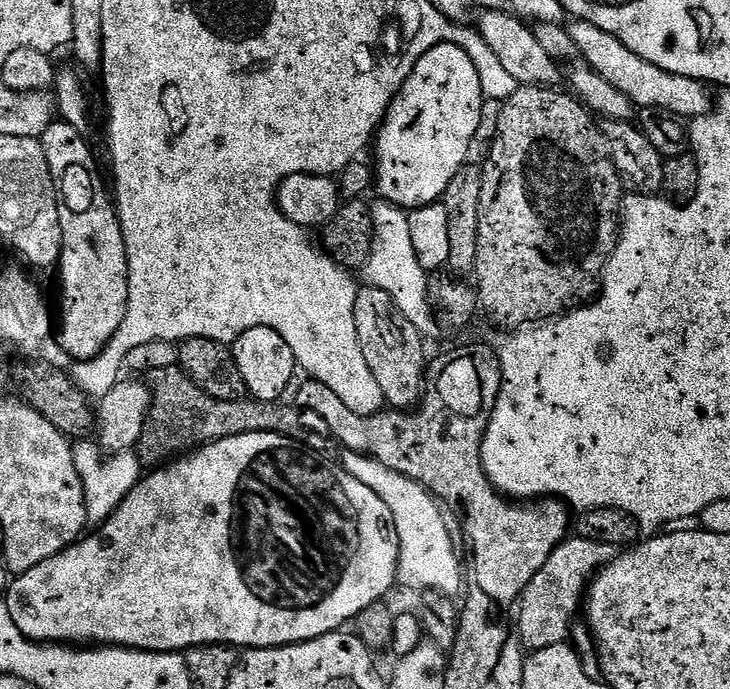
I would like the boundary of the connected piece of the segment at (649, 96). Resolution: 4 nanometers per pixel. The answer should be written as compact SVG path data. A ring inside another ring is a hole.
M573 19L571 23L567 25L568 33L576 52L584 55L581 56L583 63L602 74L602 78L606 78L606 82L610 82L614 90L622 90L622 94L626 94L626 98L630 98L630 102L637 109L661 108L670 110L681 118L695 118L709 111L709 89L701 81L689 76L675 76L654 66L654 62L638 58L638 54L634 54L634 50L626 50L626 46L622 46L622 42L614 38L614 34L606 34L606 30L598 30L598 26L590 22Z

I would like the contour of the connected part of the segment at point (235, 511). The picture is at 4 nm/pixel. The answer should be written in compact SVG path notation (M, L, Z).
M252 432L252 433L250 433L250 434L242 434L242 435L241 435L241 436L231 436L231 437L230 437L230 438L226 438L226 439L225 439L225 440L213 440L213 441L212 441L212 443L210 443L210 444L205 444L205 445L203 445L203 446L201 446L201 447L199 447L199 448L197 448L197 449L195 449L195 450L192 450L192 451L189 451L189 452L188 452L188 453L187 453L187 454L184 454L184 455L181 455L181 456L180 456L180 457L179 457L179 458L176 458L176 459L180 459L180 458L181 458L181 460L176 460L176 461L174 461L174 462L173 462L173 464L171 464L171 462L168 462L168 463L165 463L165 464L164 464L164 465L163 465L163 466L160 466L160 467L157 467L157 468L156 468L156 469L155 469L155 470L152 470L152 471L149 471L149 472L152 472L152 473L150 473L150 474L149 474L149 476L148 476L148 473L147 473L147 475L145 475L145 476L144 476L144 477L143 477L143 478L141 478L141 479L140 479L140 480L139 480L139 481L138 481L138 482L137 482L137 484L136 484L136 485L135 485L135 486L133 486L133 489L132 489L132 490L130 490L130 492L129 492L129 493L128 493L128 494L126 494L126 496L125 496L125 498L124 498L124 500L123 500L123 501L122 501L122 502L121 502L121 504L120 504L120 505L118 505L118 507L117 507L117 508L116 508L116 509L114 509L114 510L113 510L113 512L112 512L112 515L111 515L111 516L109 516L109 518L108 518L108 519L107 519L107 520L105 520L105 521L104 521L104 522L103 522L103 523L101 523L101 524L100 524L100 525L99 525L99 527L97 527L97 528L96 528L96 529L95 529L95 530L97 530L97 532L96 532L96 533L94 533L94 534L93 534L93 536L91 536L91 534L88 534L88 535L85 535L85 536L84 536L84 537L83 537L83 538L81 538L81 539L79 539L79 540L77 540L77 541L76 541L76 543L74 543L74 544L71 544L71 546L69 546L69 547L68 547L68 548L64 548L64 549L63 549L63 550L61 550L61 552L59 552L59 553L58 553L58 554L54 554L54 558L46 558L46 562L38 562L38 566L34 566L34 567L33 567L33 568L31 568L31 569L30 569L30 570L26 570L26 571L25 571L25 572L22 572L22 573L19 573L19 575L17 575L17 576L16 576L16 577L15 577L15 579L13 579L13 580L12 580L12 581L11 581L11 583L9 583L9 586L8 586L8 591L7 591L7 593L6 593L6 599L8 599L8 616L9 616L9 618L10 618L10 619L12 619L12 621L10 621L10 624L11 624L11 627L14 627L14 628L16 628L16 629L18 629L18 631L19 631L19 632L21 632L21 633L22 633L22 635L23 635L23 636L26 636L26 637L28 637L28 639L30 639L30 640L34 640L34 641L37 641L37 642L80 642L80 641L76 641L76 640L88 640L88 641L84 641L84 642L91 642L91 643L92 643L92 644L93 644L93 645L96 645L96 646L119 646L119 647L122 647L122 648L135 648L135 649L136 649L136 651L138 651L138 652L175 652L175 653L177 653L177 654L180 654L180 653L183 653L183 652L184 652L184 651L185 651L185 650L187 650L187 649L190 649L190 648L196 648L196 647L197 647L197 646L198 646L198 645L200 645L200 644L230 644L230 645L232 645L232 647L233 647L233 648L235 648L235 649L237 649L237 650L251 650L251 649L254 649L254 648L282 648L282 647L284 647L284 645L286 645L286 644L301 644L301 643L302 643L302 642L306 642L306 641L307 641L307 640L313 640L313 639L314 639L314 638L318 638L318 637L319 637L319 636L325 636L325 635L326 635L326 634L330 634L330 633L331 633L331 632L338 632L338 631L341 631L341 629L343 629L343 628L344 628L344 627L345 627L345 625L347 625L347 624L344 624L344 623L346 623L346 622L347 622L347 620L352 620L352 619L353 619L353 620L352 620L352 621L355 621L355 620L356 620L356 619L357 619L357 617L359 617L359 616L360 616L360 615L361 615L361 614L363 614L363 613L365 613L365 612L367 612L367 611L369 611L369 609L371 609L371 608L372 608L372 607L373 607L373 606L376 606L376 605L379 605L379 604L376 604L376 603L378 603L378 602L379 602L379 600L380 600L380 599L382 599L382 598L383 598L383 596L384 596L384 595L386 595L386 594L387 594L387 592L388 592L388 591L390 591L390 590L391 590L391 588L392 588L392 584L393 584L393 588L394 588L394 585L395 585L395 584L396 584L396 583L397 583L397 578L396 578L396 567L397 567L397 566L398 566L398 562L399 562L399 542L397 542L397 541L396 541L396 534L395 534L395 530L394 530L394 528L393 528L393 527L392 527L392 511L391 511L391 510L390 510L390 506L386 506L386 502L382 502L382 498L378 498L378 494L374 494L374 490L370 490L370 486L362 486L362 482L358 482L358 478L354 478L354 477L353 477L353 476L352 476L352 475L350 475L350 474L349 474L349 472L348 472L348 471L347 471L347 470L345 470L345 469L344 469L344 468L341 468L341 467L339 467L339 466L337 466L337 465L336 465L336 464L335 464L335 463L332 463L332 464L333 464L333 465L332 465L332 464L327 464L327 462L326 462L326 461L324 461L324 460L319 460L319 458L318 458L318 457L316 457L316 456L311 456L311 454L310 454L310 453L308 453L308 452L307 452L307 450L306 450L306 449L304 449L304 448L299 448L299 446L298 446L298 445L300 445L300 444L299 444L299 443L297 443L297 441L296 441L296 440L295 440L295 439L292 439L292 438L290 438L290 437L286 437L286 436L280 436L280 435L279 435L279 434L278 434L278 433L274 433L274 432Z

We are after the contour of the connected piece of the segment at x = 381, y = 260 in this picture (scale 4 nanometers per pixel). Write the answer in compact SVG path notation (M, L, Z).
M377 199L377 204L371 205L372 210L372 249L370 258L365 262L362 275L365 276L367 283L373 288L386 290L390 298L398 306L398 310L406 317L420 333L427 333L427 328L434 324L434 312L428 305L427 280L424 267L418 262L414 254L414 242L410 242L410 222L408 221L408 212L403 208L396 207L395 204L388 203L387 200Z

